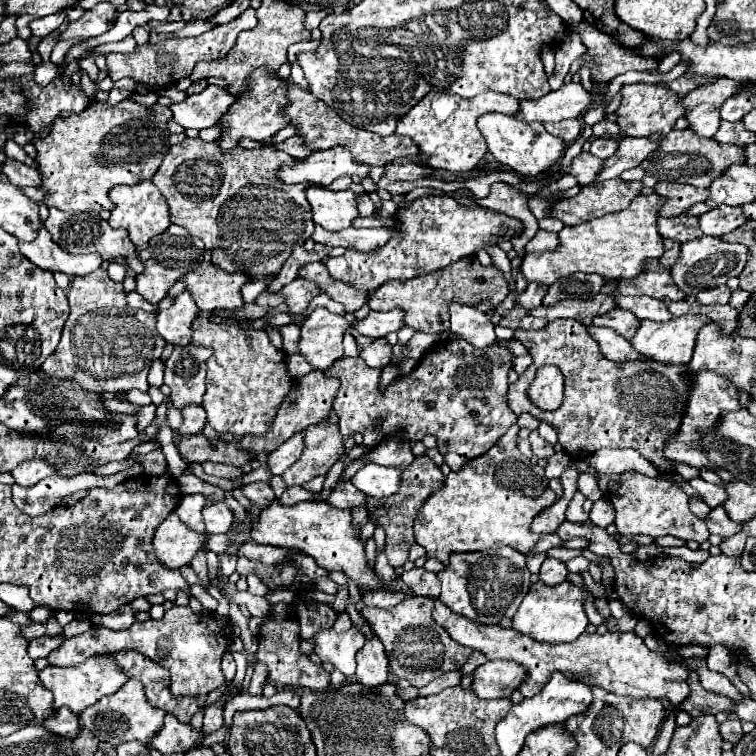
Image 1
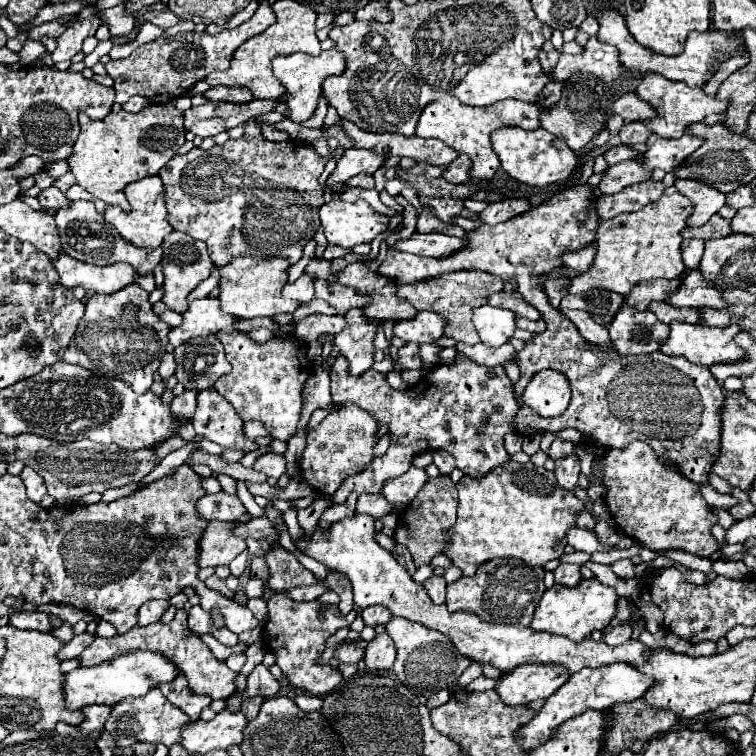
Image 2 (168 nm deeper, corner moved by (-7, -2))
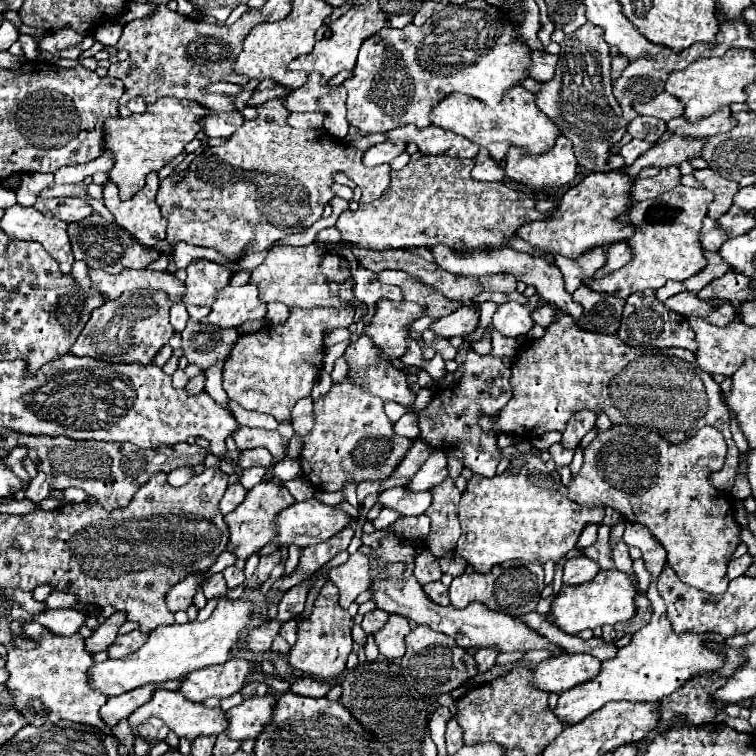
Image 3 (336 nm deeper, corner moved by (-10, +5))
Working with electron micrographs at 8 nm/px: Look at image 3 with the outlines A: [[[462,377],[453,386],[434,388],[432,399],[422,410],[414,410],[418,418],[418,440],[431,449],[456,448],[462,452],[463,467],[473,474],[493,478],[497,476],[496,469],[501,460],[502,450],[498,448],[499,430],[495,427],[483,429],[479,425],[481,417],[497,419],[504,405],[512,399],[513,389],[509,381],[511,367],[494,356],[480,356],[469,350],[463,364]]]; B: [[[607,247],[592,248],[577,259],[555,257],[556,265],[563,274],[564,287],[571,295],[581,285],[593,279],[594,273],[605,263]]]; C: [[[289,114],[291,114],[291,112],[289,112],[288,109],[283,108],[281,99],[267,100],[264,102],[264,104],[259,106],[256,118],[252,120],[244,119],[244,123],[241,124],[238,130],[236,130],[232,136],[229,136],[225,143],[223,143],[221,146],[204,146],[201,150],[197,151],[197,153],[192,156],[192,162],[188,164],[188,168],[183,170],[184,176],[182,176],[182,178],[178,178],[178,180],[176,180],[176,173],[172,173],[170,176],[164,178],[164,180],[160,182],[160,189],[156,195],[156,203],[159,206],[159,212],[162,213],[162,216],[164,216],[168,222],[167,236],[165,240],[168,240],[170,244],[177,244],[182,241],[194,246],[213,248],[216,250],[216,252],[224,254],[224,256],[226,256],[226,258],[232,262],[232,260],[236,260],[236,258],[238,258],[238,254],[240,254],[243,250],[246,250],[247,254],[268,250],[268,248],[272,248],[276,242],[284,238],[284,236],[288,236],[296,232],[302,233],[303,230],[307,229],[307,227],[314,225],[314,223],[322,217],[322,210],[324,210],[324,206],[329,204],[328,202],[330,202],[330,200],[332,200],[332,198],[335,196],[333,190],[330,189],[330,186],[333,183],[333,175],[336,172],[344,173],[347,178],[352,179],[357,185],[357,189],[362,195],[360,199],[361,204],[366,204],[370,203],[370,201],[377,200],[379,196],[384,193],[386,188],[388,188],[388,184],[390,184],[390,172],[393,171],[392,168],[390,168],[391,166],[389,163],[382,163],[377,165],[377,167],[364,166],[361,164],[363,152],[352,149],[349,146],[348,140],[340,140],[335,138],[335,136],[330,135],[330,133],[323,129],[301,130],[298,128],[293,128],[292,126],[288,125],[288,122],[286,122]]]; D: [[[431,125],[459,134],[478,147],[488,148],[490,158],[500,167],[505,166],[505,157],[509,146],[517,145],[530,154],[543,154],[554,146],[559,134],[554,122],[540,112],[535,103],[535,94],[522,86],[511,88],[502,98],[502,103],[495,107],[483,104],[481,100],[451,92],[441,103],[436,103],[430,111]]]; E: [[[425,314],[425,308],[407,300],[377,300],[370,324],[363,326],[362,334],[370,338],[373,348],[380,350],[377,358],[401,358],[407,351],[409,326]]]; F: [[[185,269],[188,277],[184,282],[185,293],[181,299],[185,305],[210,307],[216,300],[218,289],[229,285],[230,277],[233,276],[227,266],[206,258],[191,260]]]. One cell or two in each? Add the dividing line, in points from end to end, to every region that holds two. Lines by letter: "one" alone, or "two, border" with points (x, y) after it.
A: one
B: one
C: one
D: one
E: one
F: one

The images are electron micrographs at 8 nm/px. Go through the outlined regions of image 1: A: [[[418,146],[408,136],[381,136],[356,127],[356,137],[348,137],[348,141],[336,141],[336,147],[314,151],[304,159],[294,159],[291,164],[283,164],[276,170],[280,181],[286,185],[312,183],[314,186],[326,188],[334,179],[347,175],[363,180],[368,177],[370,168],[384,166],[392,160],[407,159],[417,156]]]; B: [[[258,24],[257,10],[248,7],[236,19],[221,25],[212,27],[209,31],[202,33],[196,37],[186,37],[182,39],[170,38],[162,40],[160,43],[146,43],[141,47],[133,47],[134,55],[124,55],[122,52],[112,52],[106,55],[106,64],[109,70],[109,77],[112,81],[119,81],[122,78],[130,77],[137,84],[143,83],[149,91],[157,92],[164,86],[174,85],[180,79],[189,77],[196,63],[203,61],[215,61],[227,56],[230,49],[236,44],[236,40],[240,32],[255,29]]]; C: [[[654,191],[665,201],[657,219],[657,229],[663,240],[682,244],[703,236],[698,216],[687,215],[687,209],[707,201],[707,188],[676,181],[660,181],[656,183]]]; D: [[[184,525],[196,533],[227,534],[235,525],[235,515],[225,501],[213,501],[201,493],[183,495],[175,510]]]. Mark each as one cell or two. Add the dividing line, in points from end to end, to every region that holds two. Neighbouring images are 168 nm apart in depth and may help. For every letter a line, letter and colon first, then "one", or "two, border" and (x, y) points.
A: two, border (336, 146), (346, 147), (350, 155), (357, 162), (367, 164), (370, 167)
B: one
C: two, border (686, 212), (684, 211), (669, 217), (659, 216)
D: two, border (211, 502), (201, 510), (206, 531)

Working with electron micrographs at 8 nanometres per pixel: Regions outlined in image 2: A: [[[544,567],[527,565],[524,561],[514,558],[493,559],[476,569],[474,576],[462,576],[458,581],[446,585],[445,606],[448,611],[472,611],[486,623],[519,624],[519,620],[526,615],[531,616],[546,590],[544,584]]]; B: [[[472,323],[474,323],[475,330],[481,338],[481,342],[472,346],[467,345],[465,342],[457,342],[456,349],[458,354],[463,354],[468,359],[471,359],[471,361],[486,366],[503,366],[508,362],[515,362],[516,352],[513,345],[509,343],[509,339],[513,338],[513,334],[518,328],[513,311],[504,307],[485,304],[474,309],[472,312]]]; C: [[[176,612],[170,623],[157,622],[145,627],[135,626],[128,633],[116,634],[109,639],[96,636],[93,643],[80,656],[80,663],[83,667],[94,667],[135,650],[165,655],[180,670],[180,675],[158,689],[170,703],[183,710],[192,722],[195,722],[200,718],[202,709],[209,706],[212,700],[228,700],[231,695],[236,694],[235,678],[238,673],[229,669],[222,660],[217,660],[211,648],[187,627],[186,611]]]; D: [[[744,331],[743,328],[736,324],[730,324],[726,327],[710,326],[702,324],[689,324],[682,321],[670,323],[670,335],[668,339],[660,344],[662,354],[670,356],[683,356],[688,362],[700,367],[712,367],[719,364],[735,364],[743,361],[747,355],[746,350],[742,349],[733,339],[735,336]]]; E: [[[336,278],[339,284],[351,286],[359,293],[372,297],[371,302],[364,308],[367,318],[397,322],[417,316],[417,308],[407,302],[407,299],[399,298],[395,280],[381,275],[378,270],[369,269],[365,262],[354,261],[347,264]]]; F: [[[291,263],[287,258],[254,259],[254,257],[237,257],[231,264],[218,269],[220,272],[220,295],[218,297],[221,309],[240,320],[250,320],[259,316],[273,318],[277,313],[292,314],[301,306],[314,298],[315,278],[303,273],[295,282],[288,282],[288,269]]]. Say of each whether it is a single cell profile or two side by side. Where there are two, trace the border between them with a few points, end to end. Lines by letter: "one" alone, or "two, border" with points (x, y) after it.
A: one
B: two, border (481, 342), (485, 342), (493, 347), (508, 342)
C: two, border (180, 674), (186, 679), (189, 688), (193, 692), (201, 695), (204, 694), (211, 700)
D: one
E: one
F: two, border (288, 282), (281, 289), (281, 294), (284, 297), (296, 299), (301, 303)

